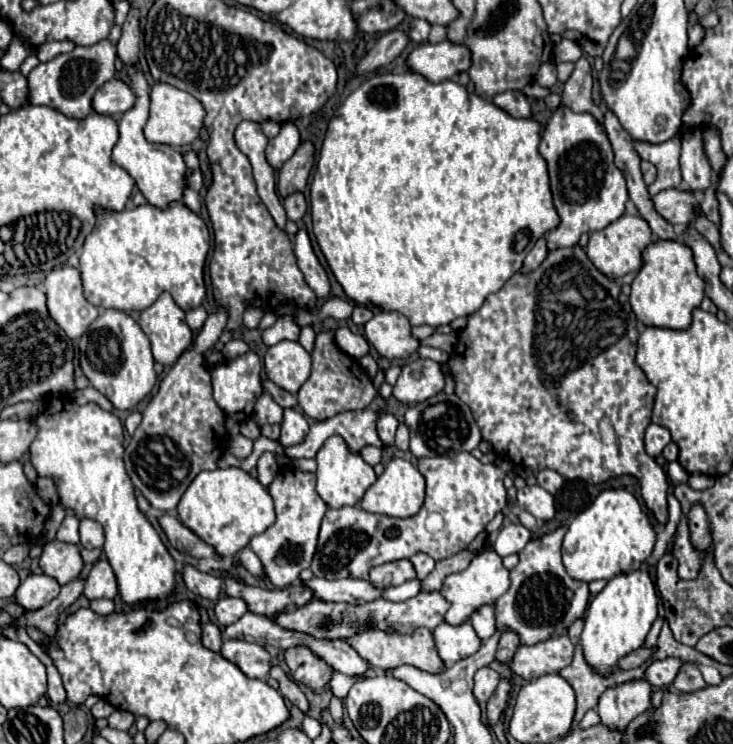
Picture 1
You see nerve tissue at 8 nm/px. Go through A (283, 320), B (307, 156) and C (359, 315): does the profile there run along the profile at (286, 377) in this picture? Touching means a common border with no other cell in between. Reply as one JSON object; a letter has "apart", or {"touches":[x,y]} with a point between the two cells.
{"A":{"touches":[283,339]},"B":"apart","C":"apart"}

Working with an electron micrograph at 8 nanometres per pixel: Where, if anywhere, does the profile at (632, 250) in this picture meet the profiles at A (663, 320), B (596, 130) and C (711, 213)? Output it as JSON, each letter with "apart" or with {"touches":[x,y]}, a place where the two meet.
{"A":{"touches":[642,255]},"B":{"touches":[607,224]},"C":"apart"}

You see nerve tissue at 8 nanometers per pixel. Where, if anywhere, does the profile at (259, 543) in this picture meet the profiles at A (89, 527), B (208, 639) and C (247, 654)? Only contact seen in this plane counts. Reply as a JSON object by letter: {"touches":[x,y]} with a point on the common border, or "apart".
{"A":"apart","B":"apart","C":"apart"}

